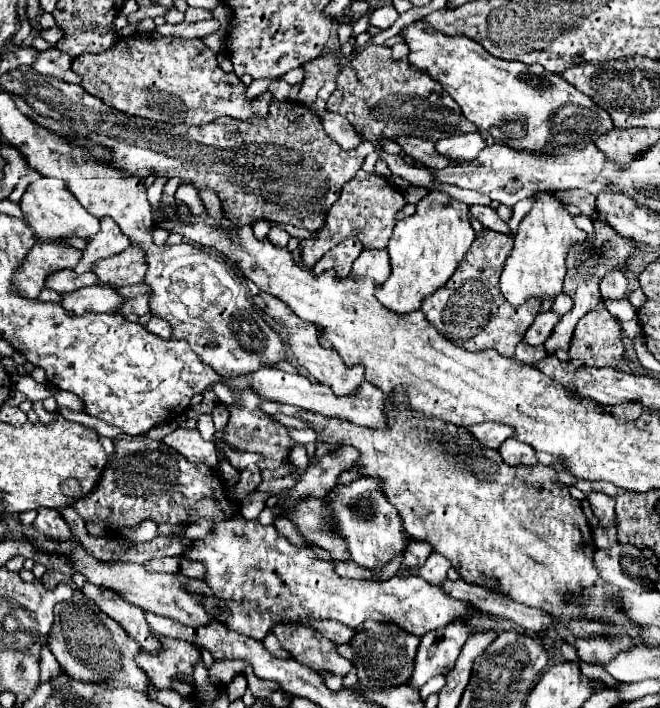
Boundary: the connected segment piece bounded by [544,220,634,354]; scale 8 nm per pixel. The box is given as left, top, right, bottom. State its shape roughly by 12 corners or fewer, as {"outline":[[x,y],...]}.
{"outline":[[606,222],[568,254],[574,308],[544,342],[568,350],[576,322],[600,304],[600,278],[624,268],[634,242]]}

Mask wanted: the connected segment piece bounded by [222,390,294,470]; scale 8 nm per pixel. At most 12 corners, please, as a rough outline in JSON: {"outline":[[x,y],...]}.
{"outline":[[240,392],[228,408],[222,440],[238,452],[266,456],[270,470],[288,464],[294,446],[286,428],[258,410],[262,402]]}

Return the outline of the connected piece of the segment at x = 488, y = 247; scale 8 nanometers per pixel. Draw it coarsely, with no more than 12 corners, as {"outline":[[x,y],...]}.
{"outline":[[484,230],[450,284],[422,300],[428,322],[470,352],[506,358],[542,300],[506,304],[512,236]]}

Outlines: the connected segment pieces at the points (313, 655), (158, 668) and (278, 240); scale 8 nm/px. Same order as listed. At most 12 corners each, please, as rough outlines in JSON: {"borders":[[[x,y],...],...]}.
{"borders":[[[276,624],[272,634],[314,672],[346,676],[352,664],[312,628]],[[158,638],[158,652],[140,650],[136,664],[158,690],[190,676],[200,650]],[[278,224],[270,228],[268,240],[274,246],[286,246],[290,240],[284,228]]]}

